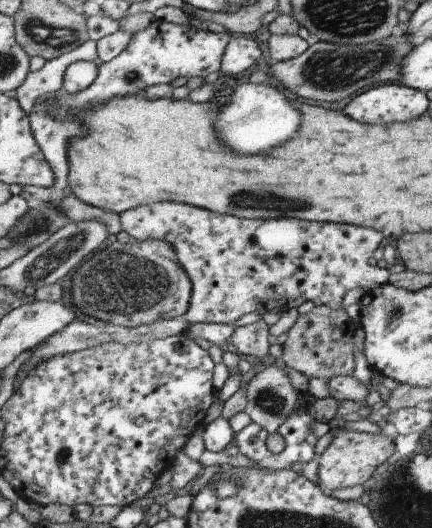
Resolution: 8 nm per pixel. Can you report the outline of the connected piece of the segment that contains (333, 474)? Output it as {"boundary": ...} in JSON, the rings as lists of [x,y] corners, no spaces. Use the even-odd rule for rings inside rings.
{"boundary":[[[380,430],[378,433],[349,431],[333,438],[319,461],[318,480],[324,485],[323,490],[364,486],[373,478],[375,470],[395,454],[396,436],[391,430]]]}

